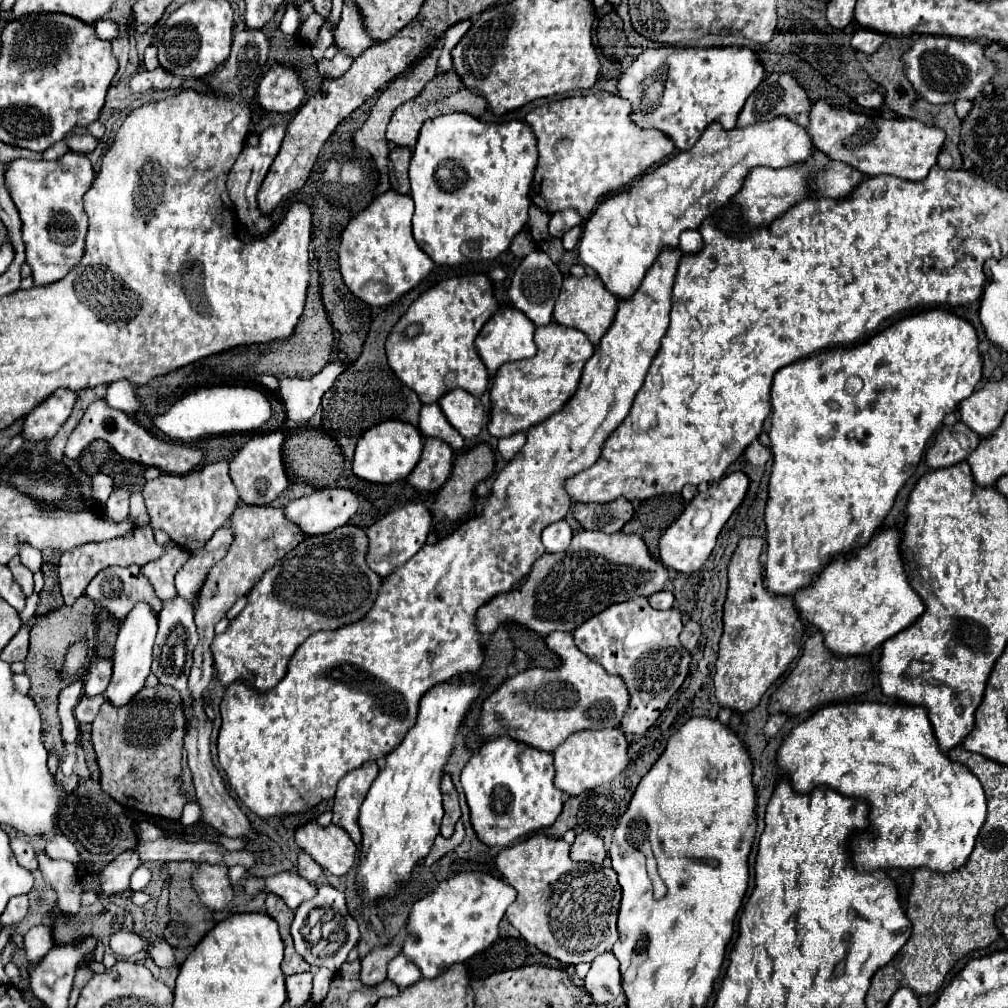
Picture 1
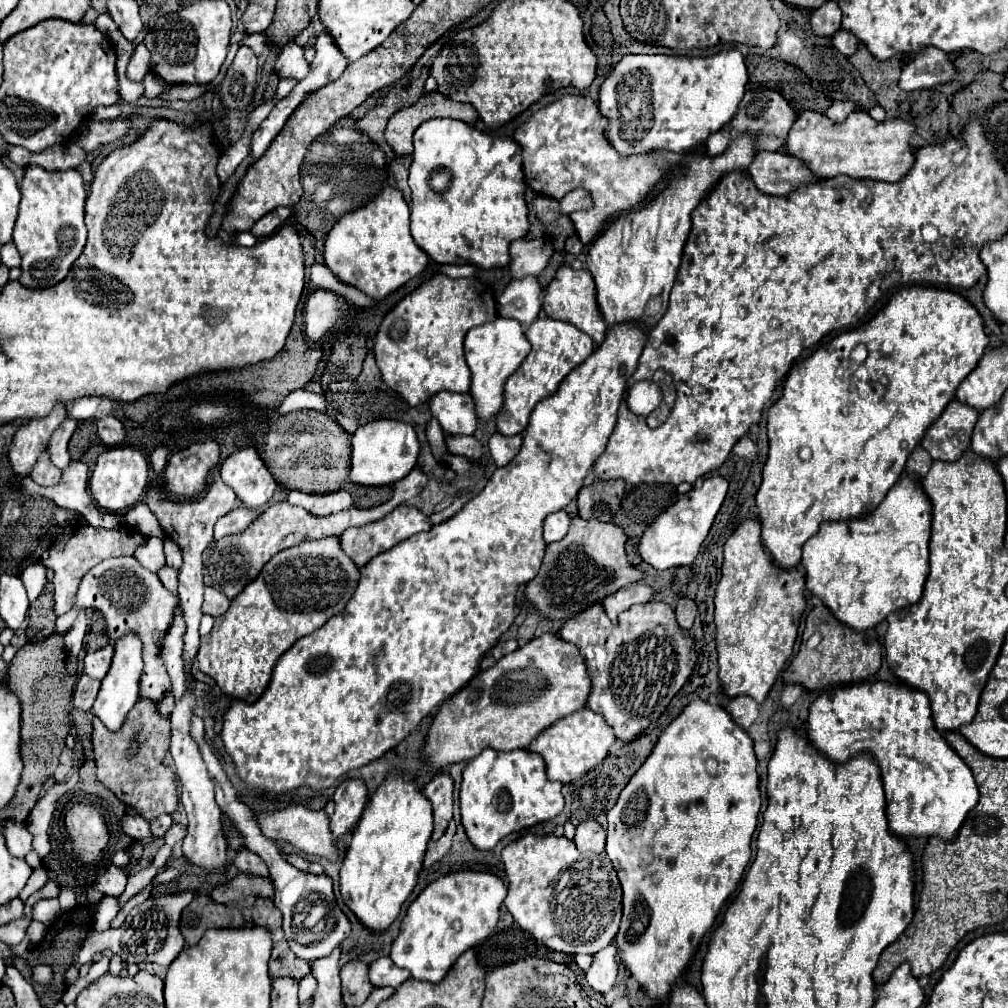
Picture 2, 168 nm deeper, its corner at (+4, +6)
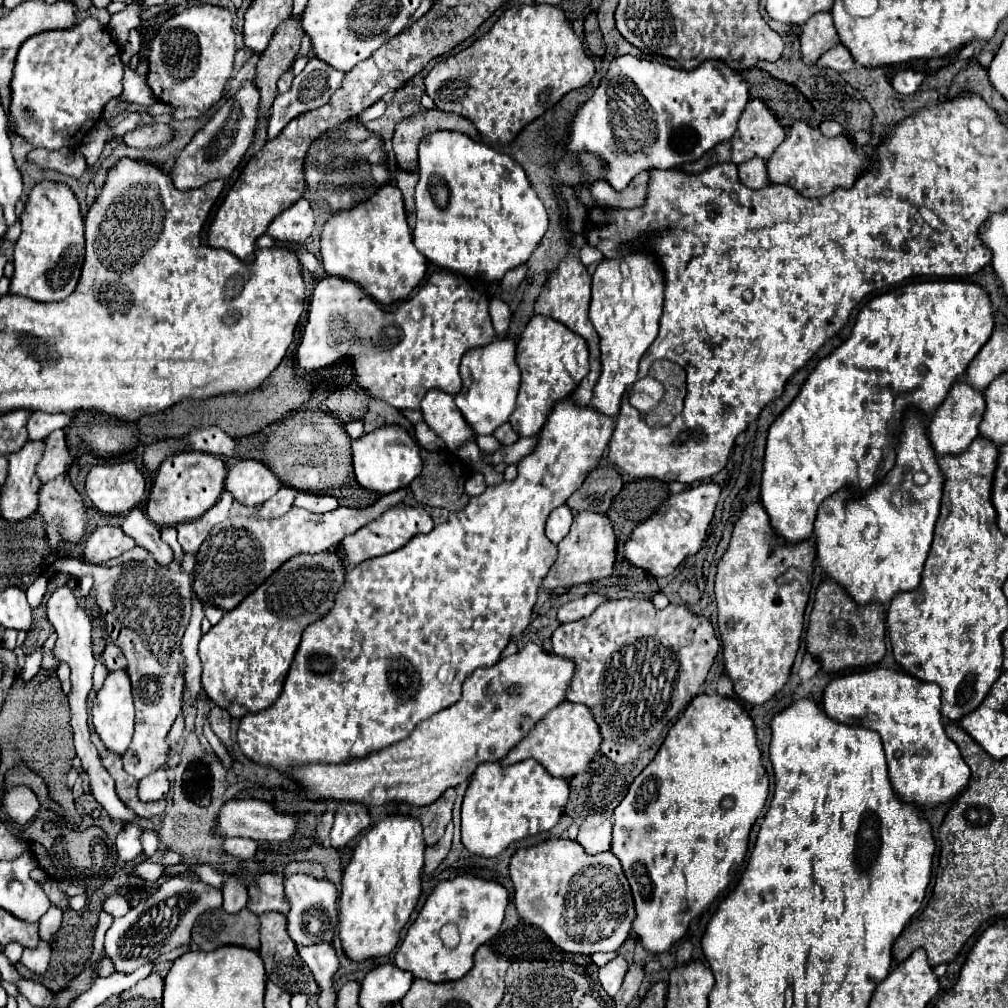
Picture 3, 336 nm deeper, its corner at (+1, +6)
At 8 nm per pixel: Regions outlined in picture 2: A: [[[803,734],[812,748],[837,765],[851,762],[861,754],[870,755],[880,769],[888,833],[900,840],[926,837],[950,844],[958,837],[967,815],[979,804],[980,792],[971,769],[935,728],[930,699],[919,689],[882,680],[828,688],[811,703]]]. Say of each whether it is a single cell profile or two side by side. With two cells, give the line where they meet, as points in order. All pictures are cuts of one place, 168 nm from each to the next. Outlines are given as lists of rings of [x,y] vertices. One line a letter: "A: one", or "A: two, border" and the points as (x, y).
A: one

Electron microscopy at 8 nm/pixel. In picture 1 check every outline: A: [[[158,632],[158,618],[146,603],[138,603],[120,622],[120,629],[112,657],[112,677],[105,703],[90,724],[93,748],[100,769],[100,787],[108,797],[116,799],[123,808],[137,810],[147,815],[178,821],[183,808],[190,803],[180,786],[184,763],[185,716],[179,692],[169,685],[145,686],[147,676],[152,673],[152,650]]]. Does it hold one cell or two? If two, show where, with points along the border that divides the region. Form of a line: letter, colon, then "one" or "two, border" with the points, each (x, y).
A: two, border (144, 685), (126, 705), (116, 707), (105, 700)

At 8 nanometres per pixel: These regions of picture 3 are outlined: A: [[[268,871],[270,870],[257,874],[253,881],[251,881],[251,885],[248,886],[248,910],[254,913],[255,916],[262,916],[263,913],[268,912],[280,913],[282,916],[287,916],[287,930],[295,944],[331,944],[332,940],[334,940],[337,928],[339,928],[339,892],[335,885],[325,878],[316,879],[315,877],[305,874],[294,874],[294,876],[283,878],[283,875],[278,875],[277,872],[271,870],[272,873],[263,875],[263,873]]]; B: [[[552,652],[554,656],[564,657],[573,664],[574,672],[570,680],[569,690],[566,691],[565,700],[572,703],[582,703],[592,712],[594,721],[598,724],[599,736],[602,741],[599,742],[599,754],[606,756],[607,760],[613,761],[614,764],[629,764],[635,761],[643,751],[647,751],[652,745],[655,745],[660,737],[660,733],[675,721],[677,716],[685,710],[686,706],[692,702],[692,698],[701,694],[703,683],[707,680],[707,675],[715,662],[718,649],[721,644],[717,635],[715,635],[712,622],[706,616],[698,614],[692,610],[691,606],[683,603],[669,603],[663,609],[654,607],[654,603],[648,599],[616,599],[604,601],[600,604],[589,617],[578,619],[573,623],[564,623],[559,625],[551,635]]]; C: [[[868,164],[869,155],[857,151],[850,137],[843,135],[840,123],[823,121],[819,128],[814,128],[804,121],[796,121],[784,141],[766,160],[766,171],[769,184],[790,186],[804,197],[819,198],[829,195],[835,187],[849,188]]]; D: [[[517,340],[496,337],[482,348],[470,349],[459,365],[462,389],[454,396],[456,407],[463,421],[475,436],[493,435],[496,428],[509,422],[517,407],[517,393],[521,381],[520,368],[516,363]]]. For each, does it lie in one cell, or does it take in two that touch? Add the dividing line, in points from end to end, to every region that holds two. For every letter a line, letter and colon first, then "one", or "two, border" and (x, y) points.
A: two, border (284, 878), (284, 893), (289, 905), (288, 916)
B: one
C: two, border (819, 128), (823, 136), (832, 137), (842, 134)
D: one

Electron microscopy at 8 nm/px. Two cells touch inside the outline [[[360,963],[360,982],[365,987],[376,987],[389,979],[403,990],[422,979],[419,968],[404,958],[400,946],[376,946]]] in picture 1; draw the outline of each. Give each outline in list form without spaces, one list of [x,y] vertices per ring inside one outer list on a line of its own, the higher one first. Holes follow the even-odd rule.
[[[400,946],[375,947],[360,959],[360,982],[365,987],[376,987],[387,977],[387,965],[390,959],[401,954]]]
[[[400,954],[390,959],[387,965],[386,979],[395,983],[399,990],[403,990],[420,981],[422,976],[419,968],[413,965],[411,961],[408,961],[407,958],[404,958],[404,955]]]

